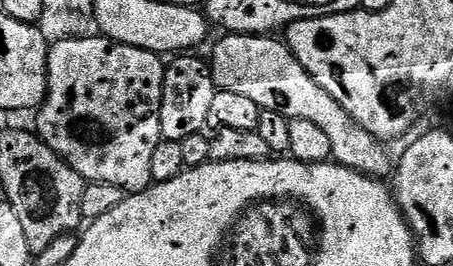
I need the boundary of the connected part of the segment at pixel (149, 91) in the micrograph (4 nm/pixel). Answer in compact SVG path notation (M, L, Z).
M92 35L83 38L69 38L52 44L47 51L47 98L37 110L39 116L39 129L37 135L47 146L53 150L59 158L73 171L80 173L84 181L90 183L113 183L113 187L121 187L128 194L139 193L142 189L148 189L153 184L150 172L152 170L152 158L157 147L163 139L161 131L161 91L163 90L163 71L165 61L158 53L150 53L141 47L129 47L116 41L111 41L102 35Z

